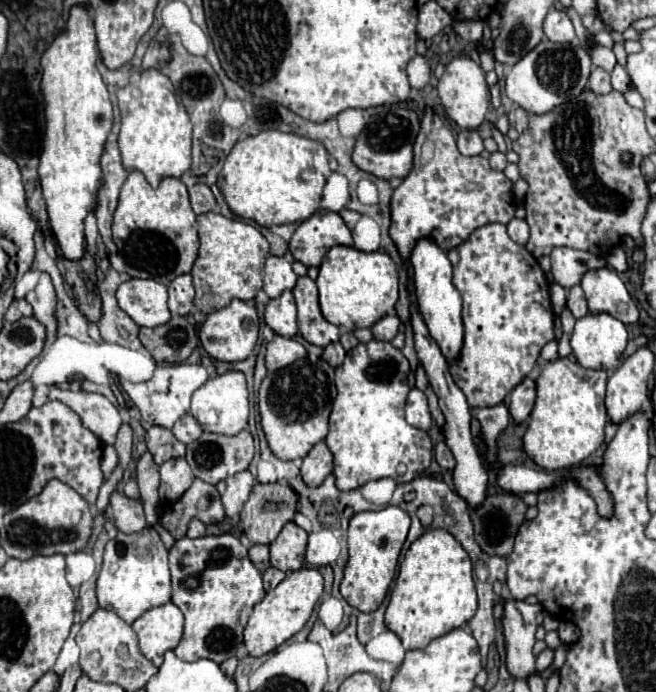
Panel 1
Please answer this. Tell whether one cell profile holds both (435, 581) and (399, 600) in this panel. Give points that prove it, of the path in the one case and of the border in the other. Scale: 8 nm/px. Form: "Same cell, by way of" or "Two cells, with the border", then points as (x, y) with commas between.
Same cell, by way of (425, 596), (397, 604)

